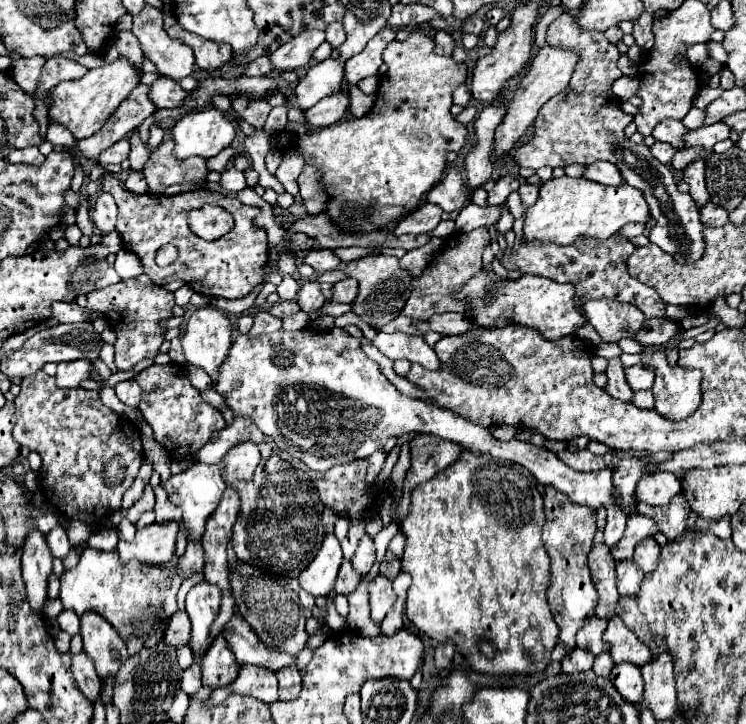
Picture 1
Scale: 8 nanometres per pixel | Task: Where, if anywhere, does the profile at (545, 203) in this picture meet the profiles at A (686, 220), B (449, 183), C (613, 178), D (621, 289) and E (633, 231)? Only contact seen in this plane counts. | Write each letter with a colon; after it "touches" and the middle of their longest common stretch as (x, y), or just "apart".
A: touches (642, 193)
B: apart
C: touches (600, 182)
D: touches (570, 242)
E: touches (629, 222)

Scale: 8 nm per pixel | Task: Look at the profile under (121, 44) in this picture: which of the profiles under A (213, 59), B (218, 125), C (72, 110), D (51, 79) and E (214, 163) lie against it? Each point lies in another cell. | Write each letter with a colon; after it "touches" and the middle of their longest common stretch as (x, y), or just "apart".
A: apart
B: apart
C: touches (130, 62)
D: apart
E: apart

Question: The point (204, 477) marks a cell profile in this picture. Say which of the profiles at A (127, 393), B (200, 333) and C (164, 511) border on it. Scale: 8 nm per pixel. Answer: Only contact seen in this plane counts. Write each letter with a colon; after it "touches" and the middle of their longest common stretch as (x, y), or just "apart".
A: apart
B: apart
C: touches (169, 499)

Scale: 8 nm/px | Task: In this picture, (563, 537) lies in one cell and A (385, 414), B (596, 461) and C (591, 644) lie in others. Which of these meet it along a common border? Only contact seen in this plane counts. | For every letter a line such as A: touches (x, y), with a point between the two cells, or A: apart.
A: touches (570, 498)
B: apart
C: touches (580, 628)

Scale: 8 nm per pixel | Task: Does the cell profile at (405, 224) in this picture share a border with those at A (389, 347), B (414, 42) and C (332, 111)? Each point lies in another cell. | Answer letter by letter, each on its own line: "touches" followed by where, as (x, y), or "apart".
A: apart
B: touches (412, 210)
C: apart

